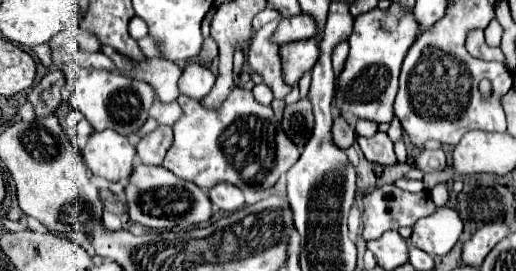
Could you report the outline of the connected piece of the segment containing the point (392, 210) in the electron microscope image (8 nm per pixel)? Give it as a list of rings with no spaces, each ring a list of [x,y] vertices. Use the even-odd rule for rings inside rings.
[[[382,185],[376,187],[374,191],[370,191],[364,197],[364,215],[362,215],[362,223],[364,223],[364,231],[362,237],[366,241],[372,239],[380,239],[380,235],[388,229],[400,229],[400,227],[412,227],[420,217],[432,215],[432,211],[436,211],[436,205],[432,209],[432,199],[428,191],[422,193],[408,193],[398,189],[396,185]]]

